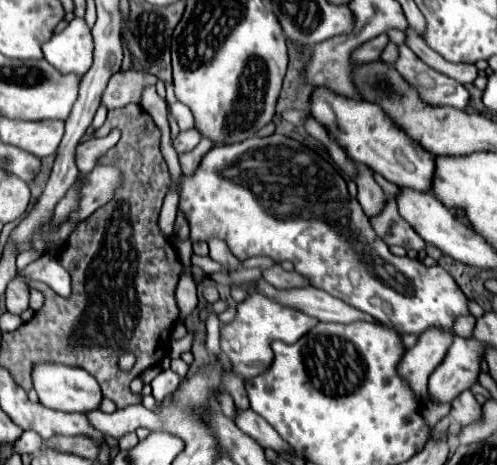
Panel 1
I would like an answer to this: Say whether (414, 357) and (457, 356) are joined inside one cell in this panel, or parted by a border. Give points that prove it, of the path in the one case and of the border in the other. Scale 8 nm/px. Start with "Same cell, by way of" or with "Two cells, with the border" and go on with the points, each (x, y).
Two cells, with the border (428, 392), (429, 376), (446, 358), (447, 352), (453, 343), (454, 335)

